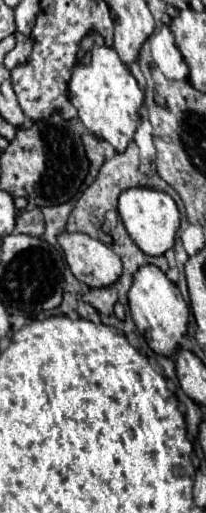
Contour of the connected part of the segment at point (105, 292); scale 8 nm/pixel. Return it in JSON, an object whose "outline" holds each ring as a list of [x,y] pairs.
{"outline":[[[104,287],[104,289],[90,289],[88,295],[84,295],[84,301],[96,307],[104,315],[114,313],[114,305],[118,303],[118,295],[114,287]]]}

